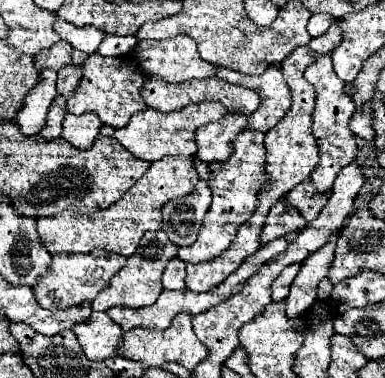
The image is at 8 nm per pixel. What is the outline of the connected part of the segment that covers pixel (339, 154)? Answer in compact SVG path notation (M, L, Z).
M331 54L319 56L307 70L305 70L305 80L309 84L313 84L315 92L317 92L317 104L313 110L313 118L311 118L311 134L315 136L317 148L319 148L319 164L315 166L315 170L311 172L311 180L315 184L315 188L323 194L329 192L333 186L335 176L339 174L339 170L347 164L351 164L357 156L357 142L355 136L349 130L349 120L355 112L355 104L351 100L351 96L345 90L345 82L341 82L333 70L333 62L331 62Z

